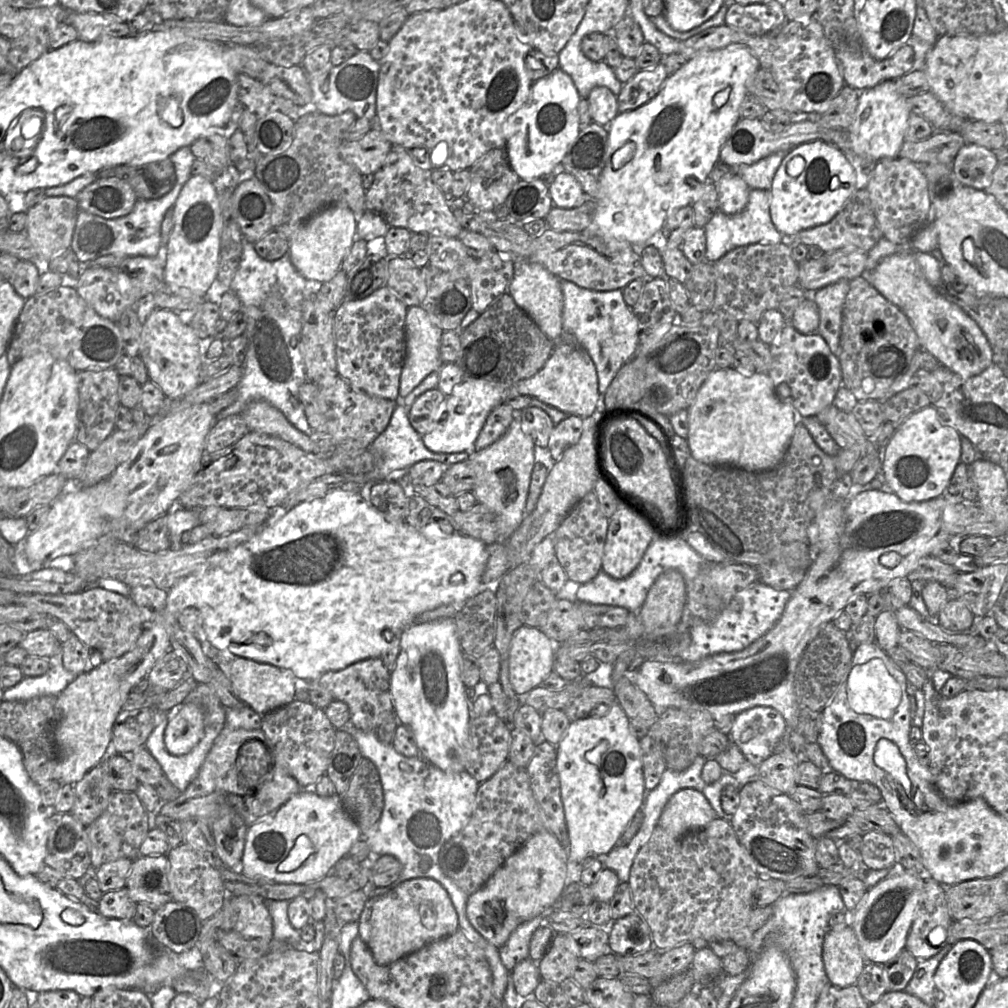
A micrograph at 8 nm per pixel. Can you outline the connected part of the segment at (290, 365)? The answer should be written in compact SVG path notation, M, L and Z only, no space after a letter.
M243 237L242 256L230 289L241 301L248 350L242 377L236 387L237 399L216 415L216 421L241 414L250 402L263 400L279 409L298 430L312 435L299 398L299 389L306 381L301 337L302 312L309 294L316 294L322 284L303 277L293 266L289 252L278 260L267 261L257 254L254 244Z

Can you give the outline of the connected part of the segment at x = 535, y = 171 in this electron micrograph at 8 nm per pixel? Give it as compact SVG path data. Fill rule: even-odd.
M559 67L532 83L527 101L501 126L509 164L519 179L539 179L562 162L580 131L580 99L572 78Z

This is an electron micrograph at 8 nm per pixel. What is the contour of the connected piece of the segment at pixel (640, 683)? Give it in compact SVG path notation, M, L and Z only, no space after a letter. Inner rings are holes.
M883 483L881 490L864 490L847 502L844 531L839 540L828 550L816 555L804 580L792 591L779 621L760 639L739 652L719 653L696 663L681 661L660 662L646 660L639 668L636 686L648 697L657 715L668 708L708 711L718 729L724 728L740 712L756 707L768 706L780 712L787 729L796 729L799 721L800 704L795 694L795 676L801 657L807 646L817 637L822 628L843 610L855 596L871 595L885 591L892 579L907 577L916 569L920 559L931 555L941 542L961 534L972 522L989 520L977 501L964 499L960 494L943 495L925 501L905 502ZM889 552L899 555L899 562L893 567L881 563L881 557Z

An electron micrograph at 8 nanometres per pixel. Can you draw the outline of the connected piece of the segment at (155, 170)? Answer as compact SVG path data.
M170 158L140 166L118 165L96 173L98 178L119 178L133 188L138 199L158 199L171 191L176 174Z

